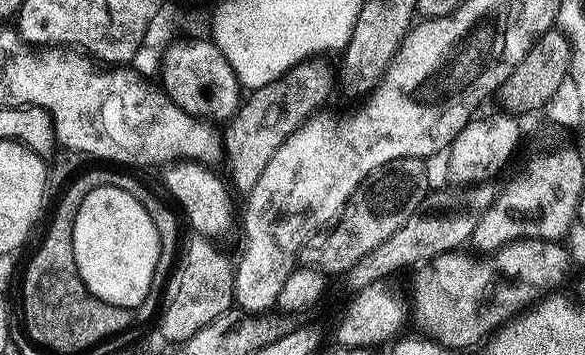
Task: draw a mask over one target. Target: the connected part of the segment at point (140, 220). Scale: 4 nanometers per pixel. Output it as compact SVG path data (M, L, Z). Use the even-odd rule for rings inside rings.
M99 186L83 198L73 223L73 261L81 283L103 302L111 302L115 306L123 306L134 310L140 309L149 291L155 288L153 279L157 276L157 263L161 260L163 249L159 242L159 230L147 210L127 190L119 190L115 186Z

